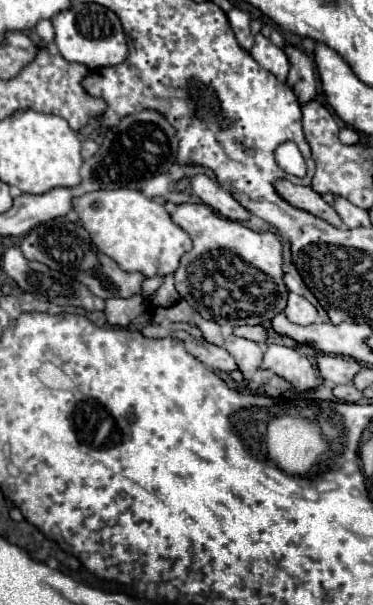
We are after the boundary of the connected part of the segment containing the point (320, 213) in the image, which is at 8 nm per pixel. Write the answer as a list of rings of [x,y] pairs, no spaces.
[[[281,179],[277,181],[277,191],[281,193],[281,197],[285,197],[291,205],[297,205],[299,209],[305,209],[325,221],[329,221],[331,225],[337,225],[341,227],[341,217],[337,215],[337,211],[327,203],[323,201],[323,197],[313,191],[313,187],[305,187],[305,185],[293,185],[291,181],[287,179]]]

